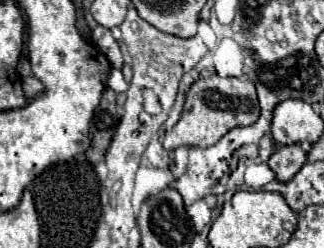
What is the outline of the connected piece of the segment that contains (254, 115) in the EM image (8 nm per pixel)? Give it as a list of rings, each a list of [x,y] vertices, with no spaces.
[[[211,77],[195,79],[185,91],[185,107],[177,125],[163,135],[165,149],[177,149],[181,145],[193,147],[211,147],[215,145],[229,129],[253,125],[259,119],[259,101],[255,85],[249,79],[239,77]]]

